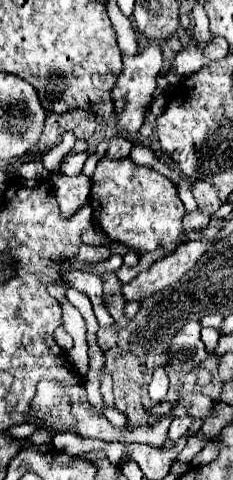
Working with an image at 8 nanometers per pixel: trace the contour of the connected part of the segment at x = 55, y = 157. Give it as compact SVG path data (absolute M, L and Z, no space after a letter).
M68 131L68 133L64 133L62 135L62 139L42 157L42 165L44 165L44 169L48 169L48 171L54 171L54 169L58 169L58 165L60 165L60 161L64 159L64 155L74 147L74 143L76 143L76 137L74 137L74 133L72 131Z

